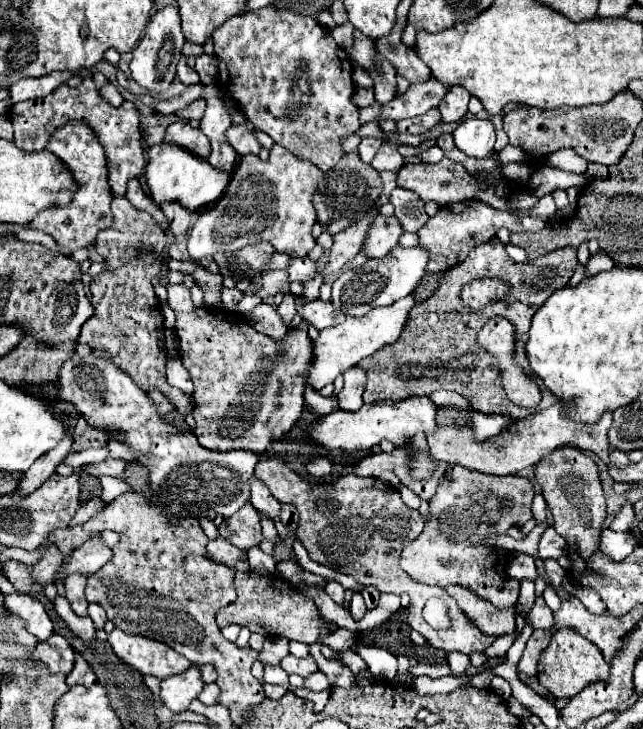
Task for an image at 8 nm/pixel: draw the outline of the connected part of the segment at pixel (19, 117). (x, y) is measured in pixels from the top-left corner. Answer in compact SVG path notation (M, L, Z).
M84 77L80 85L68 87L60 85L44 99L36 101L20 101L12 107L10 121L14 125L14 143L22 151L42 151L52 135L52 131L68 123L72 119L86 121L98 135L98 139L104 143L106 157L108 157L108 177L114 197L122 197L126 193L126 183L132 177L138 177L146 165L144 149L142 149L142 135L140 135L140 113L134 107L134 103L124 101L122 107L112 107L106 99L102 99L100 91L96 89L92 77Z

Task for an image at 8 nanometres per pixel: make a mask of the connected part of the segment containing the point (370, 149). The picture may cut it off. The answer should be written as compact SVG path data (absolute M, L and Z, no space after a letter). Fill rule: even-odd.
M364 137L362 143L358 145L358 155L364 163L370 163L374 159L374 155L378 153L378 149L382 147L382 141L380 139L374 139L374 137Z

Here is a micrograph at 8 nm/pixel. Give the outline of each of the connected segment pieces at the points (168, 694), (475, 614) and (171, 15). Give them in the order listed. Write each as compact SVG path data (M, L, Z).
M192 665L182 675L174 675L160 683L160 701L172 713L182 713L188 709L190 701L198 697L198 693L202 691L202 685L204 683L200 681L198 665Z
M450 585L446 587L446 593L458 603L460 611L468 617L470 623L474 623L482 633L492 635L492 637L502 637L510 635L514 631L514 613L516 609L496 609L492 603L486 599L474 595L470 589L460 587L460 585Z
M166 7L160 13L154 13L152 21L146 27L144 37L132 51L132 61L130 61L130 73L132 79L142 85L148 93L160 95L168 91L174 75L176 75L176 63L180 59L180 51L184 45L184 35L182 35L182 25L180 25L180 13L174 7Z

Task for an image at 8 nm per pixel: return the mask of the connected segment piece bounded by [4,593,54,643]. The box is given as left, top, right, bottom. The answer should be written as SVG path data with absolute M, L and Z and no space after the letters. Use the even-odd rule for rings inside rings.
M18 593L18 597L6 597L4 607L26 621L26 631L30 635L34 635L38 639L38 643L44 643L46 639L50 639L52 631L52 619L48 615L48 611L44 609L44 605L30 593Z

